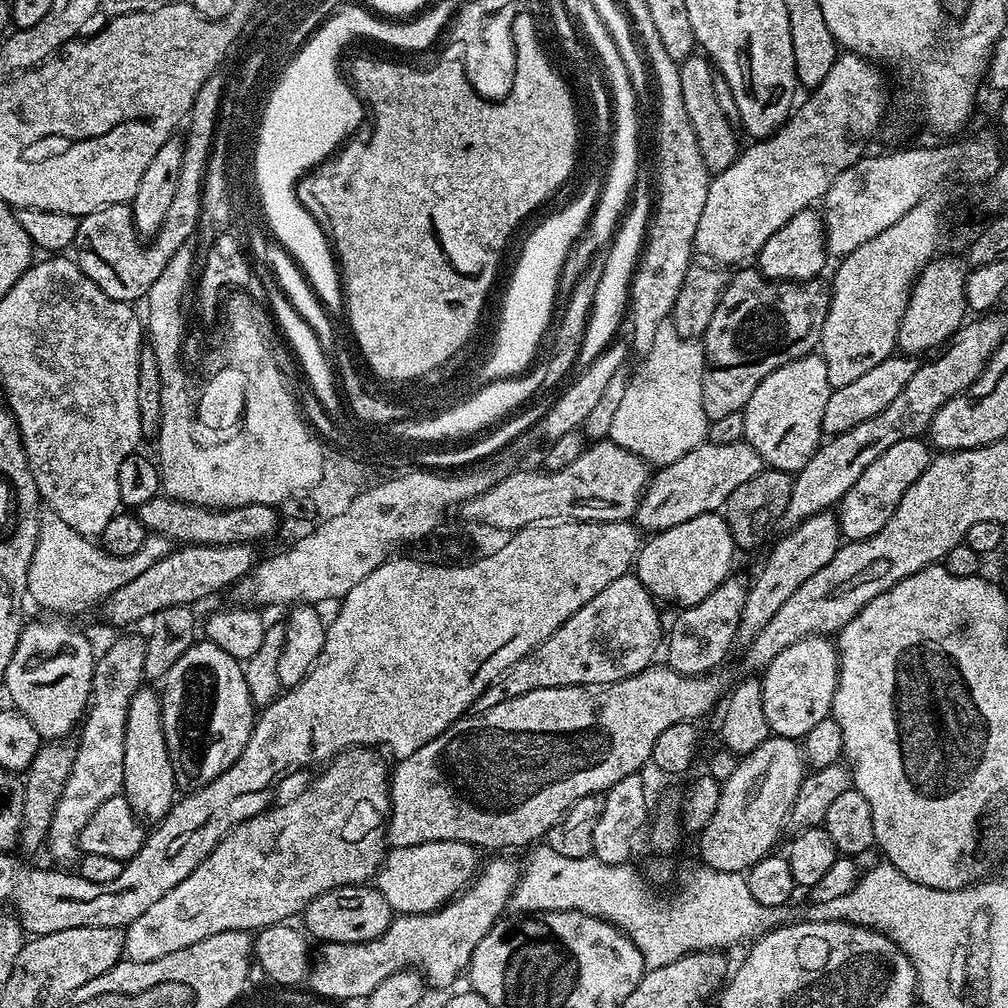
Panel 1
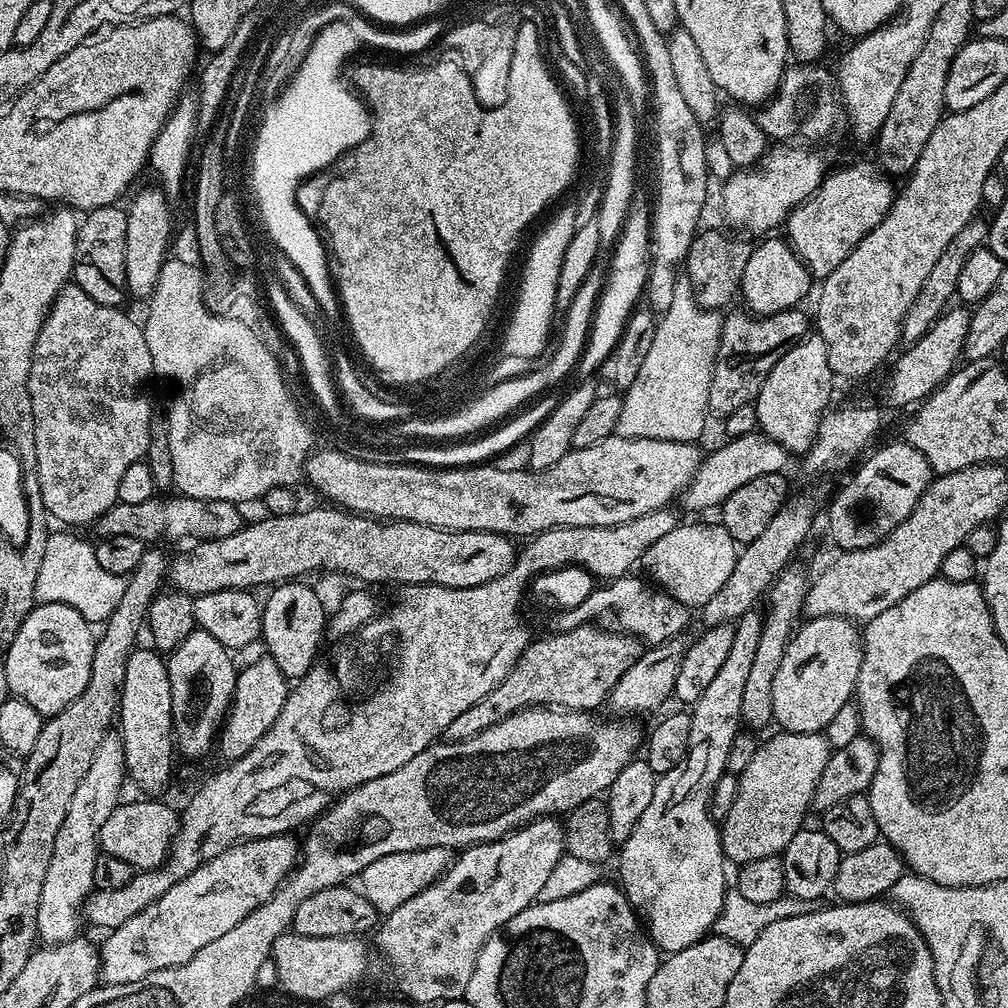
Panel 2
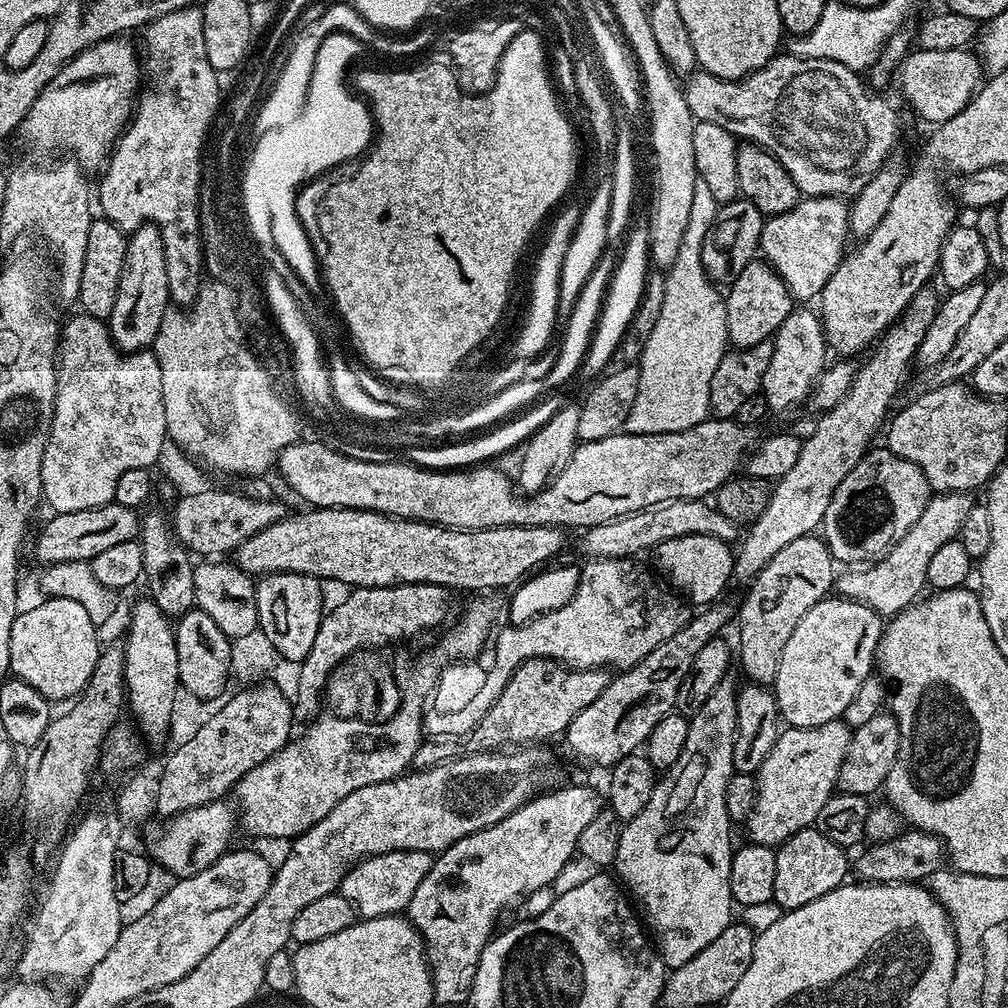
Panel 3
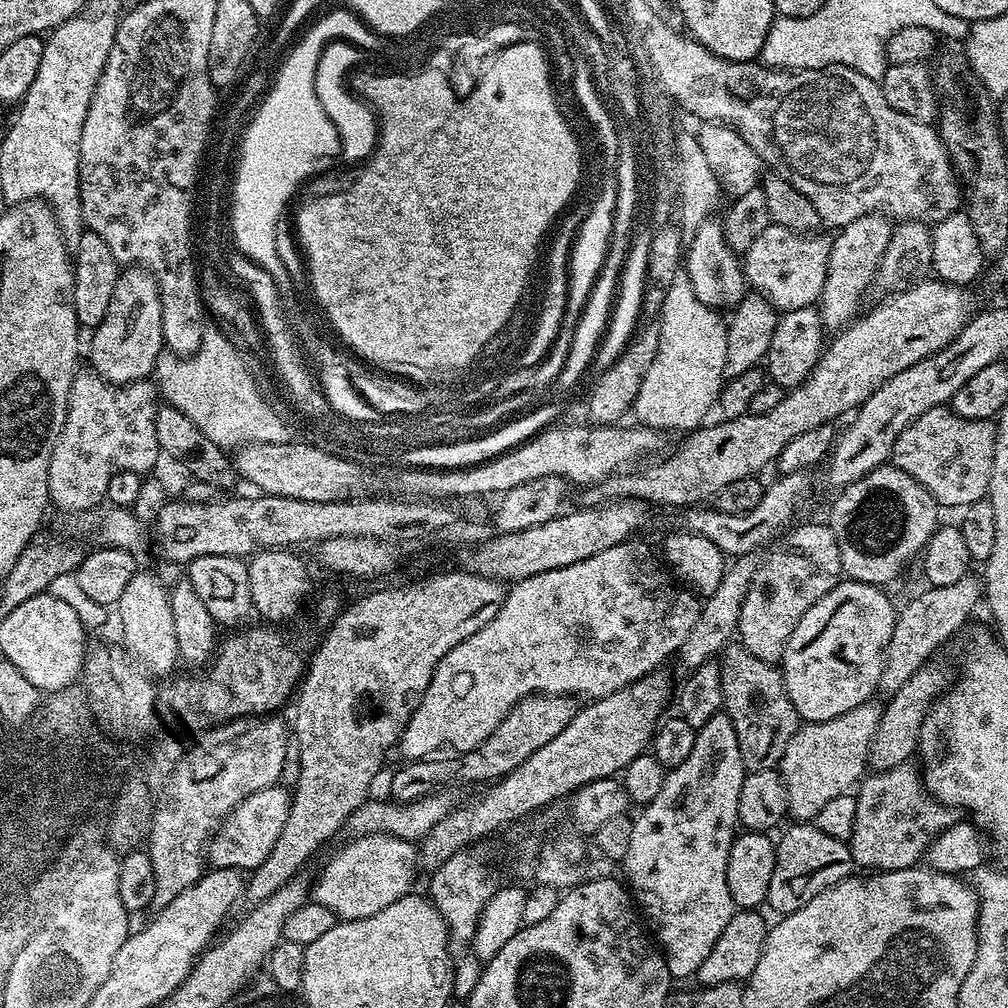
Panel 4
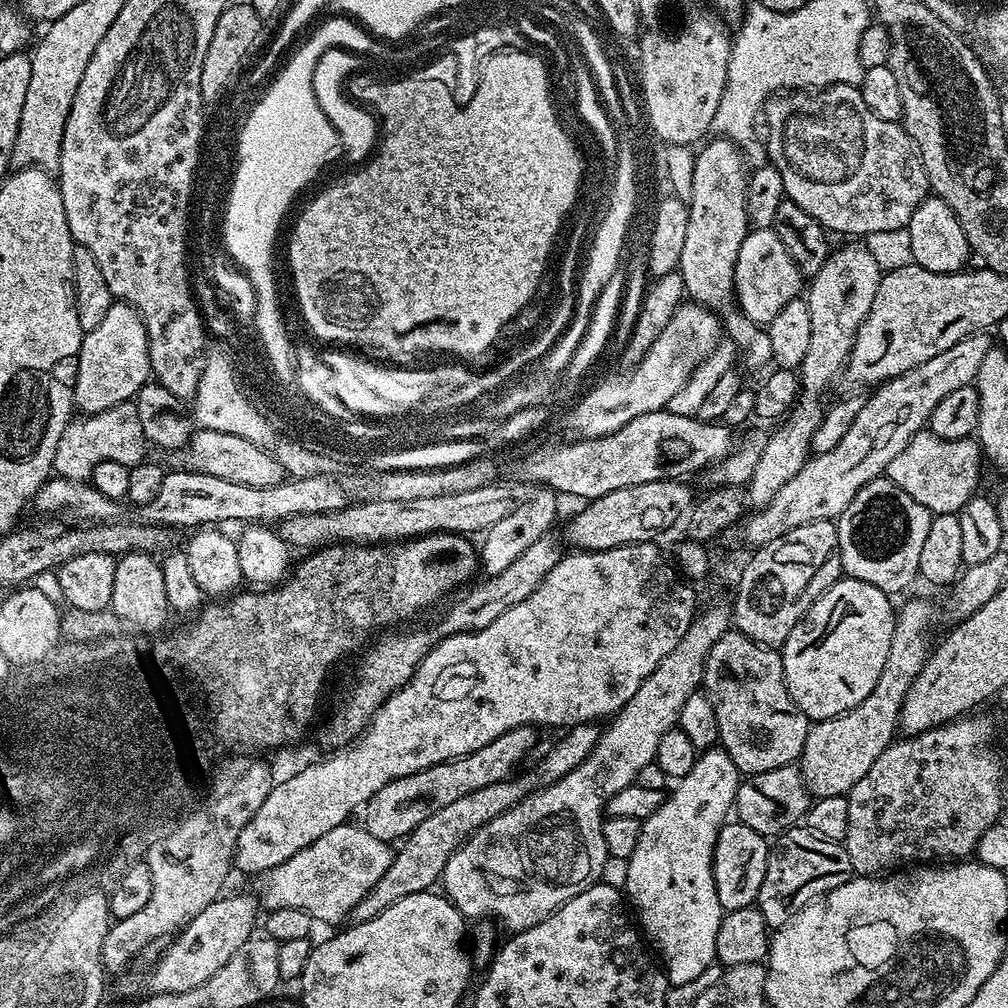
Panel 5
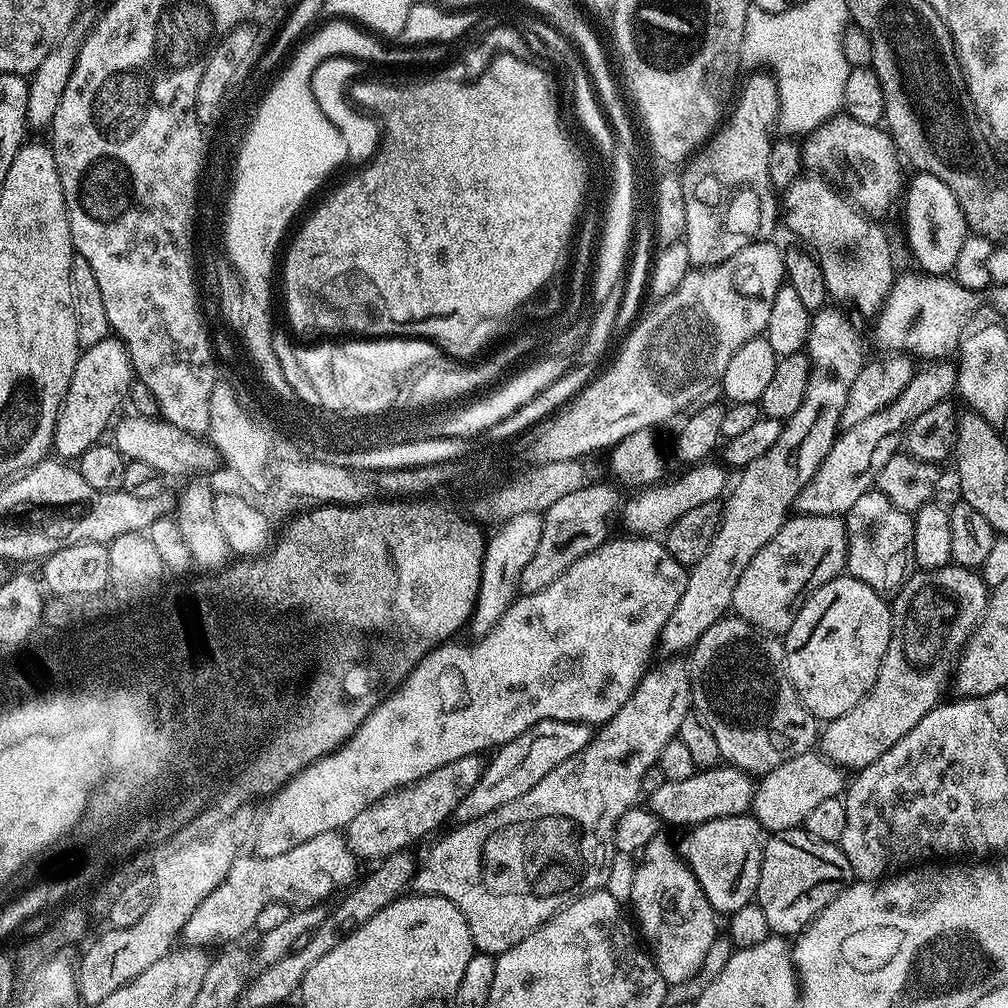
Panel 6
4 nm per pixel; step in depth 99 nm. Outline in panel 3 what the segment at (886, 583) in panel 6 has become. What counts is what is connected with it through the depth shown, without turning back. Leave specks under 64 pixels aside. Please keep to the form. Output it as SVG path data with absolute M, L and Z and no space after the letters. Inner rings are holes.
M887 446L873 447L846 478L834 490L830 498L830 506L826 506L822 539L832 551L833 561L844 563L844 566L867 566L875 564L893 548L899 540L906 538L906 530L918 522L922 510L926 510L930 499L930 489L926 474L914 462L906 462L906 458L898 458Z

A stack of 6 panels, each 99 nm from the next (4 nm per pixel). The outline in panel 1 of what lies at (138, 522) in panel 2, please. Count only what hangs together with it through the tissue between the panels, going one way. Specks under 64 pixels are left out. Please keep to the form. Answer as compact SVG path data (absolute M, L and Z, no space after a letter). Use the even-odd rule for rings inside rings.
M166 495L142 502L134 514L149 534L164 536L169 542L180 546L190 544L250 544L259 545L259 540L268 540L282 524L279 511L270 504L247 504L238 508L206 508L203 504L183 504Z

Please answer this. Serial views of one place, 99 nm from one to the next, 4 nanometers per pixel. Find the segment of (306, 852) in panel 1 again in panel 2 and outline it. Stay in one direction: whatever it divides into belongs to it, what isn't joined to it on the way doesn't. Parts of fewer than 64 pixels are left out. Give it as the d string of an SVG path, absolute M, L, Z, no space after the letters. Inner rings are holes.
M291 835L241 840L218 858L210 858L198 870L182 878L146 910L134 914L122 926L111 929L99 945L100 975L103 983L138 982L154 970L166 970L190 962L206 942L234 930L246 914L271 898L298 863L298 844Z

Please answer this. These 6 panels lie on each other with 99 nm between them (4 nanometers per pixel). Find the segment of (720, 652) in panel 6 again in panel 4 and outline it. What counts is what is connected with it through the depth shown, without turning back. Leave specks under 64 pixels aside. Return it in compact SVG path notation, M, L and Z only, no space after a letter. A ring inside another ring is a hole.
M733 642L718 657L722 674L723 711L734 722L734 734L738 734L738 750L742 750L742 762L748 772L763 768L776 768L790 738L802 721L786 694L784 678L779 667L767 664L762 658L754 658L744 645Z

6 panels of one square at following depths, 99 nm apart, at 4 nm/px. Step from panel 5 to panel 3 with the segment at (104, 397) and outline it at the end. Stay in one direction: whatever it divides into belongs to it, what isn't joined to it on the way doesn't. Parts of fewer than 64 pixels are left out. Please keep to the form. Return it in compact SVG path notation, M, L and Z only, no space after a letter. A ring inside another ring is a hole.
M155 223L143 224L127 237L124 245L124 265L118 278L118 290L114 298L114 310L110 310L108 333L121 352L138 352L147 349L155 341L162 318L170 311L166 254L162 234Z

